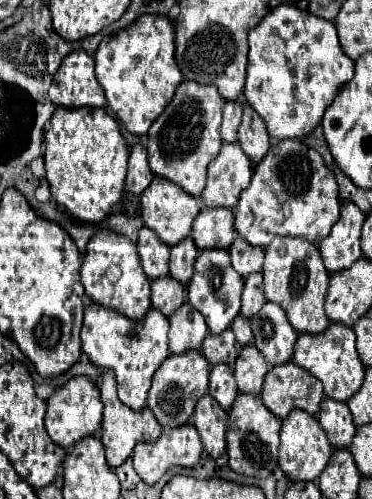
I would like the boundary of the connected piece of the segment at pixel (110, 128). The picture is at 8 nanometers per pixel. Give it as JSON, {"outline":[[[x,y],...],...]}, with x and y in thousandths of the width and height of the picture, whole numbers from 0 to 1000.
{"outline":[[[156,214],[118,267],[124,359],[140,399],[177,415],[210,443],[269,447],[323,403],[333,383],[339,323],[349,295],[339,291],[317,246],[269,214]]]}

